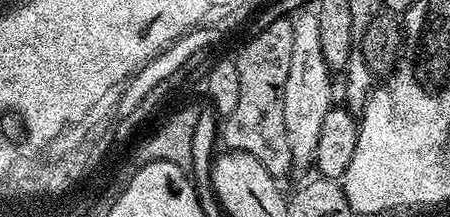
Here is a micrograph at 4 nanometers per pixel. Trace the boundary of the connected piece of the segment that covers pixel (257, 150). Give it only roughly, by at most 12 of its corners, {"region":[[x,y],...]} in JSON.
{"region":[[291,21],[239,50],[240,102],[220,124],[229,151],[275,178],[295,163],[284,126]]}

